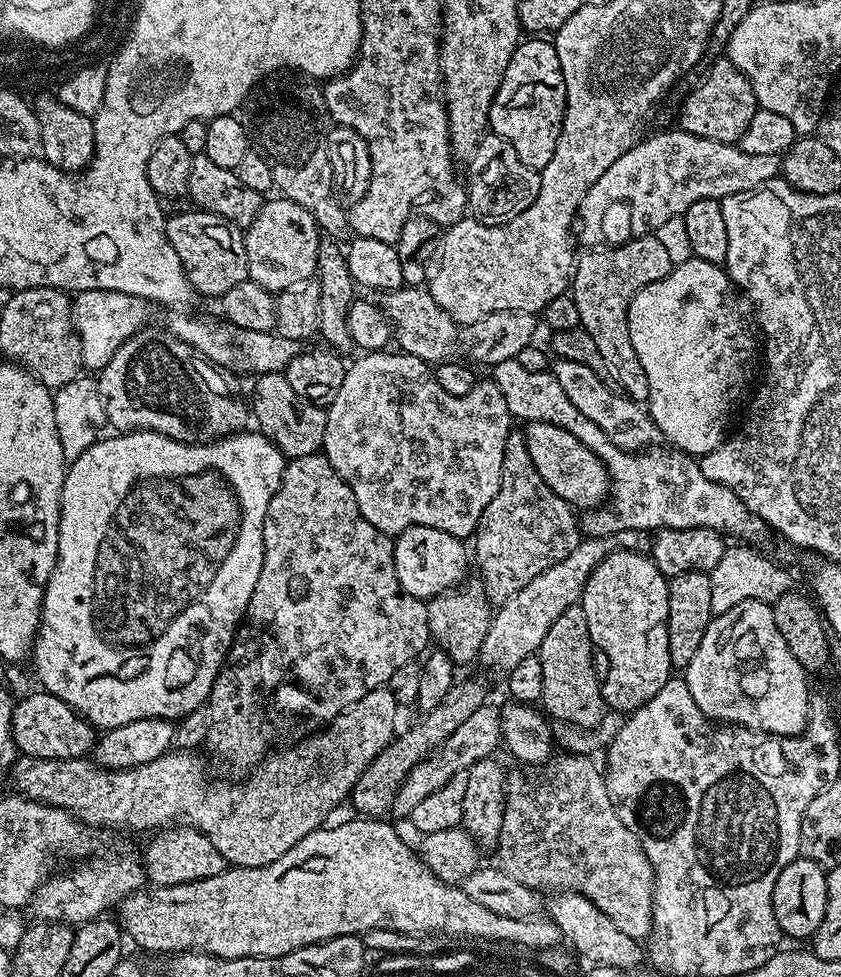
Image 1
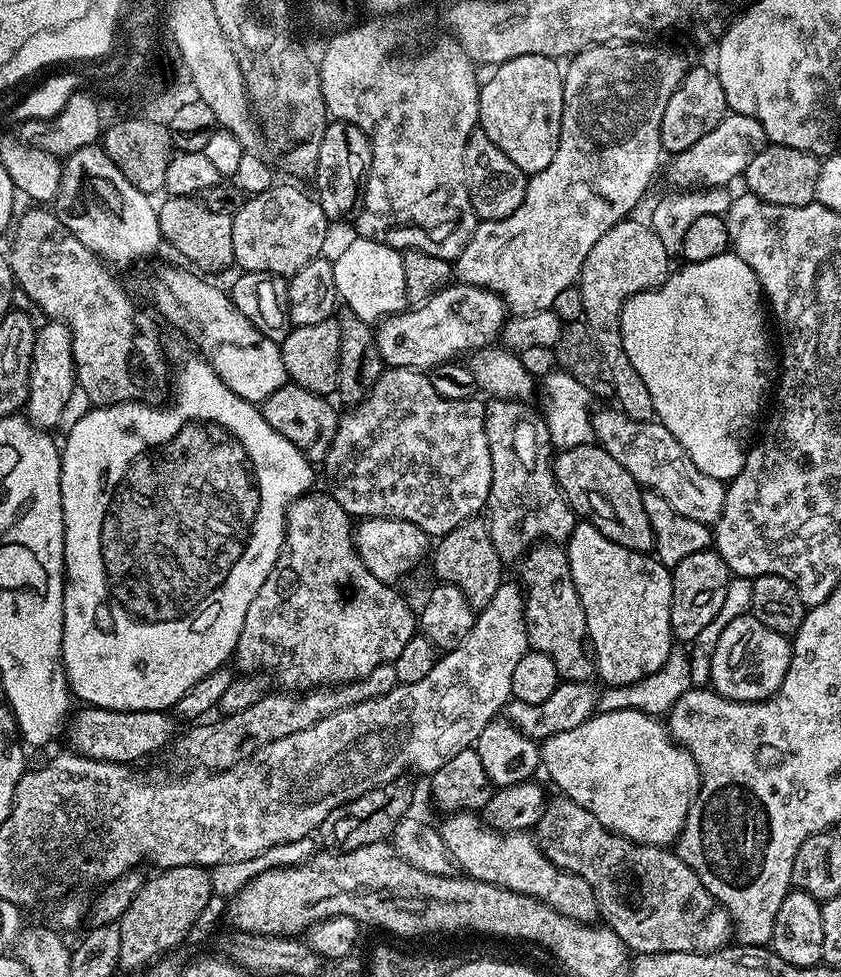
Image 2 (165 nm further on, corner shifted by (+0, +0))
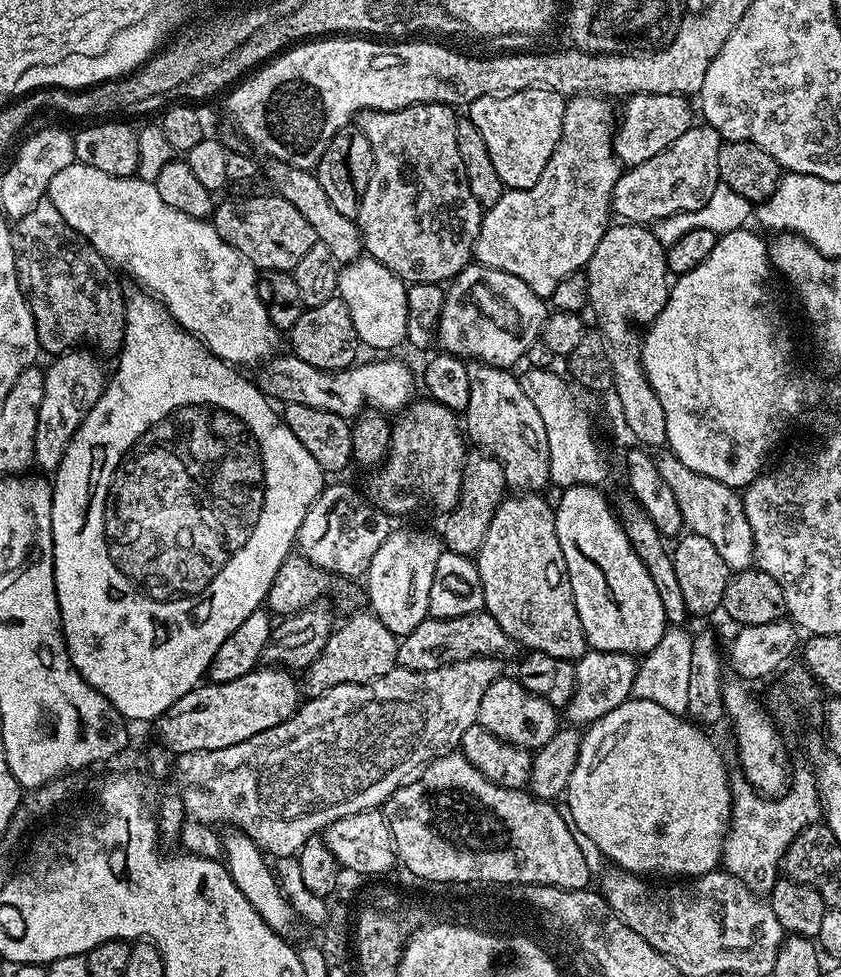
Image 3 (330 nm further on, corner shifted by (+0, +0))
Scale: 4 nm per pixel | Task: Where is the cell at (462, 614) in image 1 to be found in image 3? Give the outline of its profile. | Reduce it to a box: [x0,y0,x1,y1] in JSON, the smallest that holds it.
[443,454,506,557]

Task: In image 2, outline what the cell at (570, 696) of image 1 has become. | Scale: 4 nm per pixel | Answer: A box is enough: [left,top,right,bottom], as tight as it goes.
[523,542,594,681]

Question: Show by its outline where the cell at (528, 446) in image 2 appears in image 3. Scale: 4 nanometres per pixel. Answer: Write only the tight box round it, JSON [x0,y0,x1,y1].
[462,362,550,494]

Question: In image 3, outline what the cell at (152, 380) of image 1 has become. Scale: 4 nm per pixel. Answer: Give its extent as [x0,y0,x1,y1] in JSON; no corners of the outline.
[12,198,126,354]

